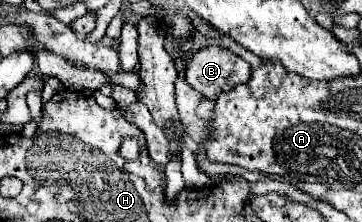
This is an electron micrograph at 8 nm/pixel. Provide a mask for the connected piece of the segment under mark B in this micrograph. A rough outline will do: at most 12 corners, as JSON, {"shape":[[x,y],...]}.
{"shape":[[221,47],[191,53],[189,85],[211,101],[251,77],[251,65]]}

